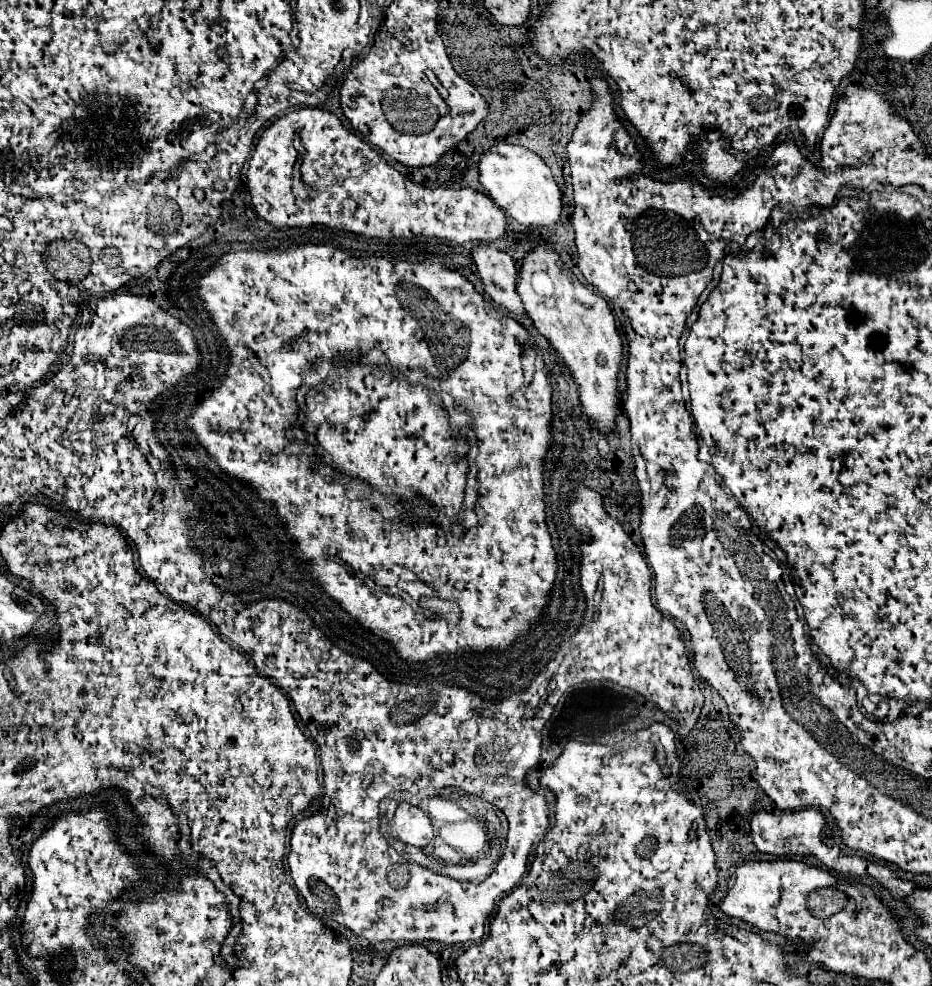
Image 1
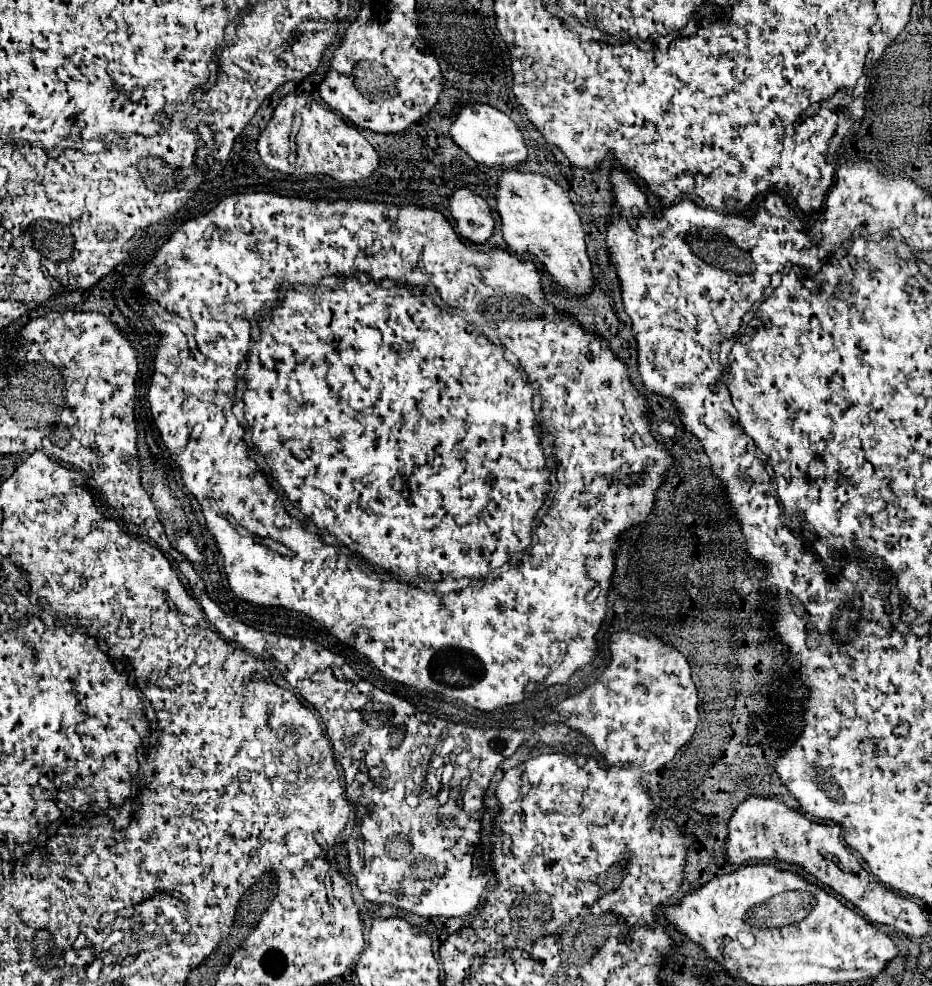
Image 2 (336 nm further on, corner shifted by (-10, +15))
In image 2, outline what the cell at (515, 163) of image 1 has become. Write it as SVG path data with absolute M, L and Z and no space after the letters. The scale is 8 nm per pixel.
M471 104L461 108L453 126L451 126L453 140L479 164L483 166L501 166L501 168L517 168L527 162L529 148L523 140L519 126L501 110L487 106L487 104Z

